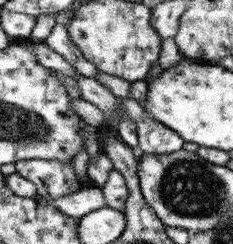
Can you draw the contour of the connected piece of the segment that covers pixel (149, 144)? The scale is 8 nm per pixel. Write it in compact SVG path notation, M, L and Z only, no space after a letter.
M122 98L122 113L137 123L138 155L166 155L180 151L186 143L169 127L158 123L148 115L148 111L134 98Z

